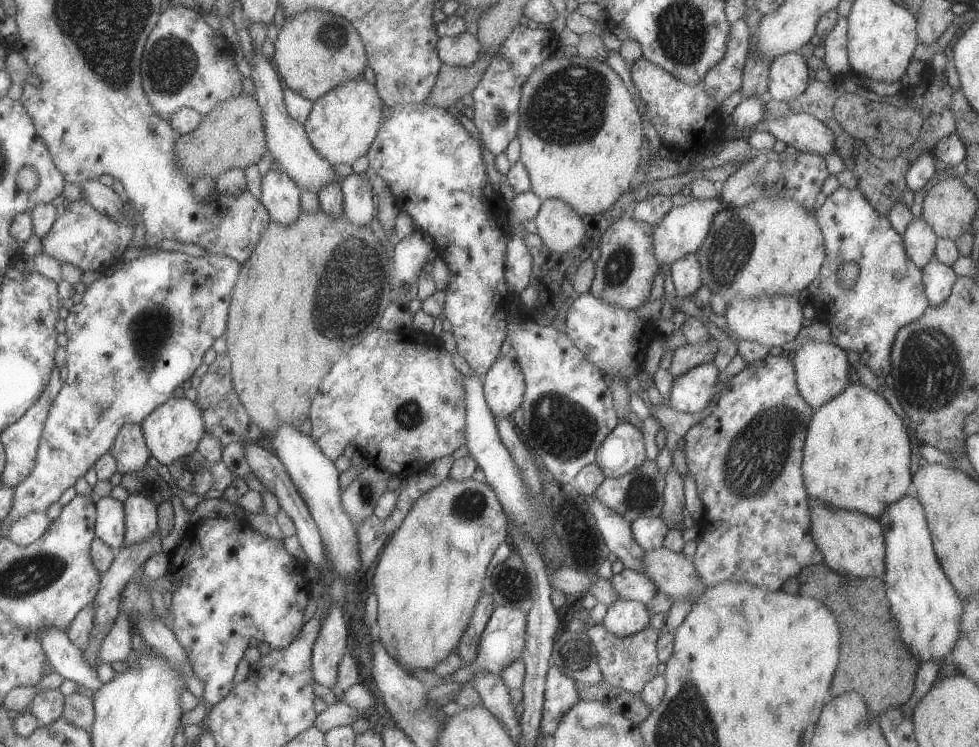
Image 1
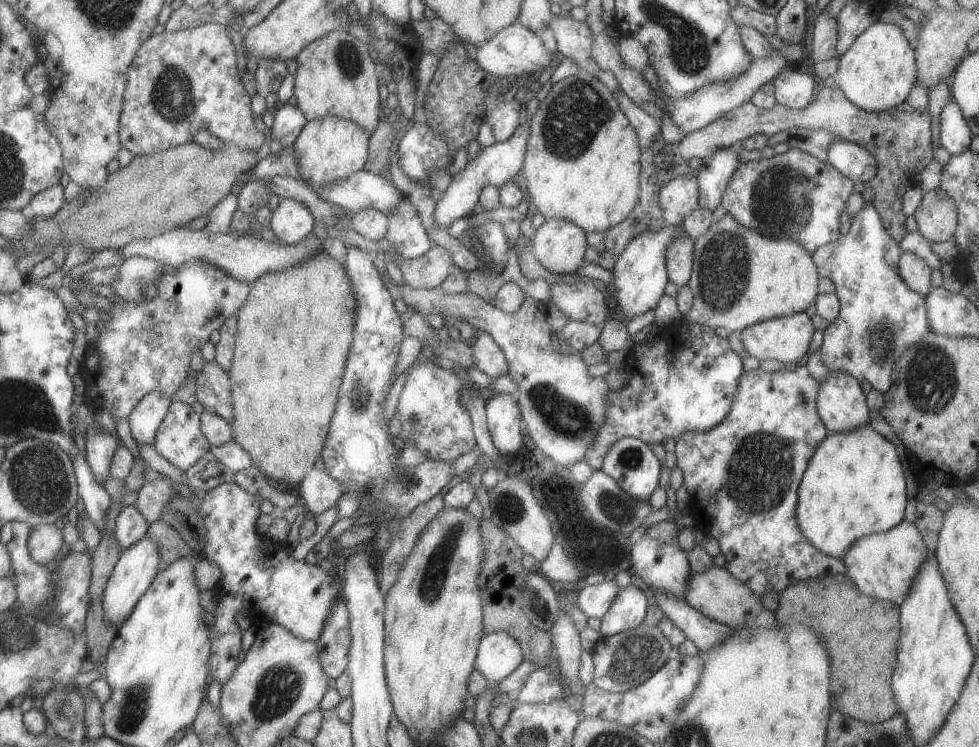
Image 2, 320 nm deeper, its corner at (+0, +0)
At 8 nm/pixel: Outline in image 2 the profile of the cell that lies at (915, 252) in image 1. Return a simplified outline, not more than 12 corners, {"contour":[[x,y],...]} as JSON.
{"contour":[[902,252],[898,271],[909,290],[926,296],[931,269],[922,258]]}

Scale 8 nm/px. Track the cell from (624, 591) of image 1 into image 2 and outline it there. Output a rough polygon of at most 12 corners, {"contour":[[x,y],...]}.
{"contour":[[613,580],[585,585],[576,605],[588,617],[600,619],[619,589]]}

